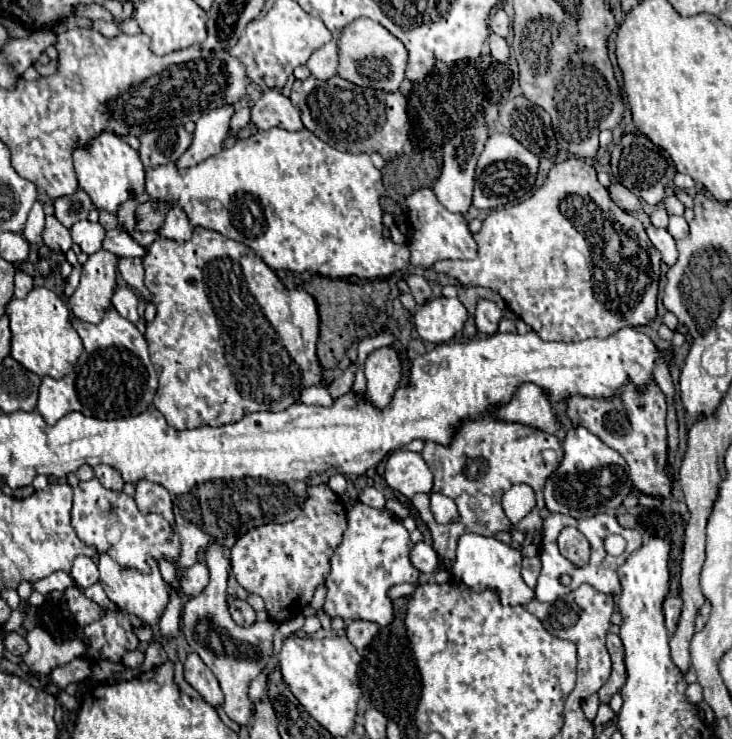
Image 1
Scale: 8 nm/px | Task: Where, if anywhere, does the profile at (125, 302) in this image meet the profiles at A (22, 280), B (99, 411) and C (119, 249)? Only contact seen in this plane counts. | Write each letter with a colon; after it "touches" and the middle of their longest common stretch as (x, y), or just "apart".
A: apart
B: touches (122, 315)
C: apart

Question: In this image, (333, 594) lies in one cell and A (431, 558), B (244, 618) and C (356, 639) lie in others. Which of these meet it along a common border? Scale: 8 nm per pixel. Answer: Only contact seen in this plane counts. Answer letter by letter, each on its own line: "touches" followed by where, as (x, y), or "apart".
A: touches (413, 563)
B: apart
C: touches (365, 619)

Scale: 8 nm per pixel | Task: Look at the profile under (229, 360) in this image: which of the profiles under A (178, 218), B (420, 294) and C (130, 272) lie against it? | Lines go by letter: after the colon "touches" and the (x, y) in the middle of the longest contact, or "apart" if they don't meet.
A: touches (180, 241)
B: apart
C: touches (144, 281)

